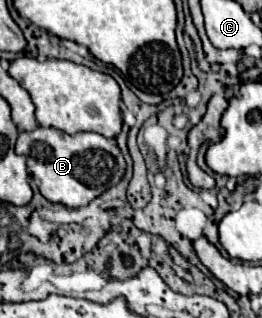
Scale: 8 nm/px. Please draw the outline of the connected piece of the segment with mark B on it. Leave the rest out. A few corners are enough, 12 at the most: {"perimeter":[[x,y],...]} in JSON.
{"perimeter":[[36,126],[20,132],[40,194],[90,204],[124,176],[114,140]]}

